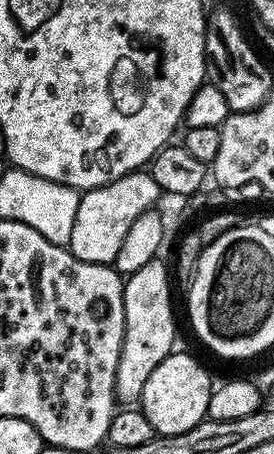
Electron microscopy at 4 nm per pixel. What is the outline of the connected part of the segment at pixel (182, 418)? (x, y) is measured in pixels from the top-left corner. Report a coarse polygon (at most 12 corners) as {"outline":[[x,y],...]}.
{"outline":[[173,352],[146,380],[138,406],[157,435],[208,418],[214,381]]}

